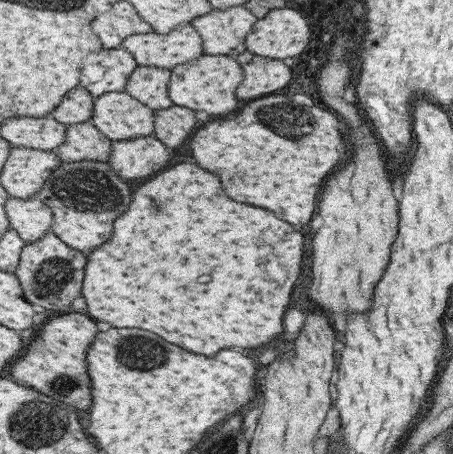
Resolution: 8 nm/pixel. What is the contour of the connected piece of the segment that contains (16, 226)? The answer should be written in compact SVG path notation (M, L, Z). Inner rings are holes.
M10 197L5 202L5 209L11 228L26 243L36 242L51 230L52 209L38 198Z

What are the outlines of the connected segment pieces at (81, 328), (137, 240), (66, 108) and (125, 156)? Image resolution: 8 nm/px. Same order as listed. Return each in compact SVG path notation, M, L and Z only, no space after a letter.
M70 312L43 319L26 350L8 366L7 376L19 385L29 386L56 400L62 400L78 410L90 408L90 378L87 373L86 350L96 336L94 322L80 314Z
M182 162L182 164L176 164L176 166L160 172L158 176L146 180L144 184L140 184L134 190L128 210L122 212L114 220L114 234L112 234L110 242L102 244L98 250L92 250L88 256L86 278L82 284L82 296L86 298L88 314L92 318L110 322L114 328L150 330L150 332L162 336L164 340L168 340L170 344L178 344L178 346L182 344L182 348L186 348L194 354L214 356L222 348L260 348L262 344L268 344L282 332L282 314L290 304L292 288L300 276L302 254L304 254L302 242L304 242L302 234L298 230L294 230L288 222L278 220L274 214L270 214L270 210L262 210L256 206L238 204L238 202L230 200L224 194L218 176L198 168L192 162Z
M84 87L70 90L50 116L66 126L90 120L94 97Z
M153 134L130 140L111 141L108 160L112 170L124 180L148 178L166 168L172 151Z

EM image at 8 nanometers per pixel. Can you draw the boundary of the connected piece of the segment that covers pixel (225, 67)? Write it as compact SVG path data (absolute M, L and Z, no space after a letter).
M202 54L194 62L178 64L171 70L171 77L168 81L168 96L174 105L185 106L212 118L212 116L222 116L230 114L238 108L235 90L241 84L243 70L240 63L230 56L208 56Z

